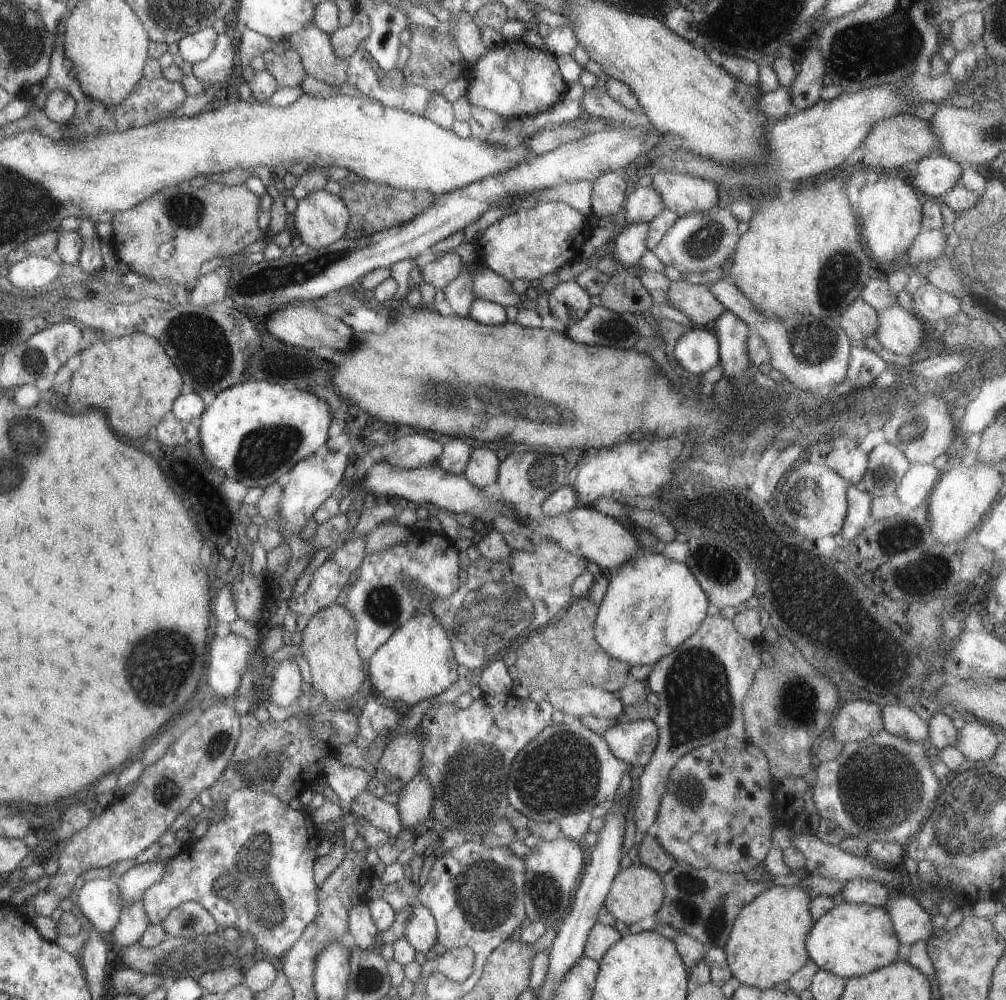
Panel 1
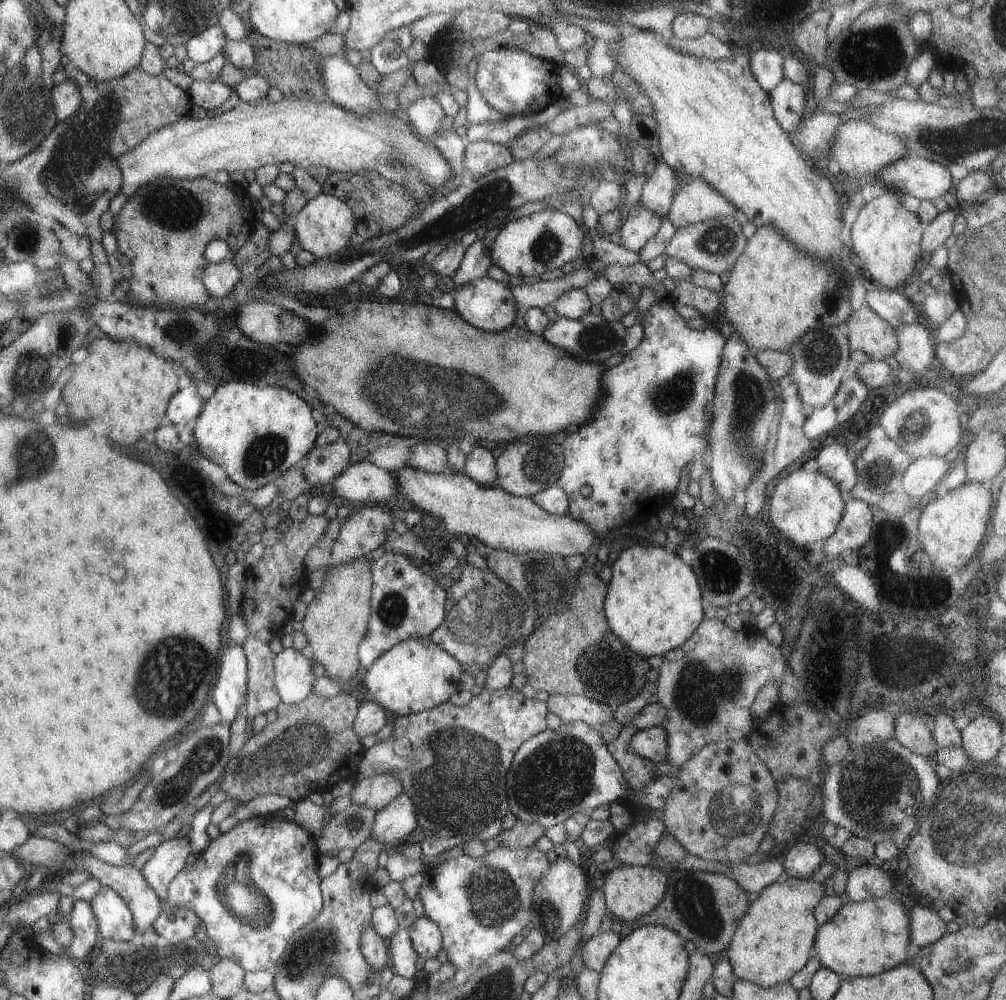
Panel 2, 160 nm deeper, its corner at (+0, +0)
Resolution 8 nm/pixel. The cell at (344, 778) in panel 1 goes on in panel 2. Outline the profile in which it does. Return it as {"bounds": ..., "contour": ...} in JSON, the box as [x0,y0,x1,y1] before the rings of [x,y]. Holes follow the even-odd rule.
{"bounds":[354,685,547,844],"contour":[[[508,685],[499,690],[483,688],[465,706],[457,707],[446,701],[418,714],[390,718],[393,732],[364,752],[354,778],[359,781],[377,774],[395,776],[401,784],[401,793],[413,804],[417,825],[425,834],[461,837],[463,842],[477,839],[484,844],[502,830],[501,820],[509,814],[506,775],[511,760],[523,742],[546,729],[547,712],[546,702],[525,698]]]}

